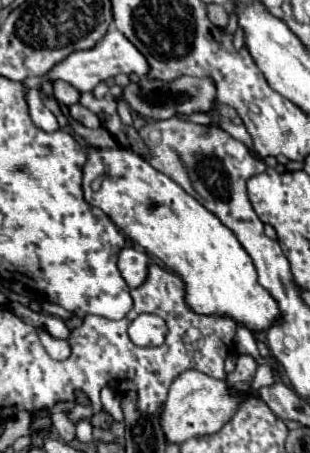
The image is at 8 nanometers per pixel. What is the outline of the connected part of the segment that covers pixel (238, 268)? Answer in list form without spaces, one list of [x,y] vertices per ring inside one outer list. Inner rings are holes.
[[[111,147],[87,149],[87,163],[83,167],[83,193],[85,201],[93,207],[99,207],[109,219],[137,245],[141,245],[149,255],[161,259],[169,269],[173,269],[185,281],[185,301],[187,305],[203,315],[229,315],[235,321],[245,323],[249,329],[265,331],[279,317],[277,301],[257,283],[257,271],[251,257],[241,247],[233,231],[229,231],[209,209],[205,209],[197,199],[183,191],[171,177],[157,171],[143,157],[133,151]]]

